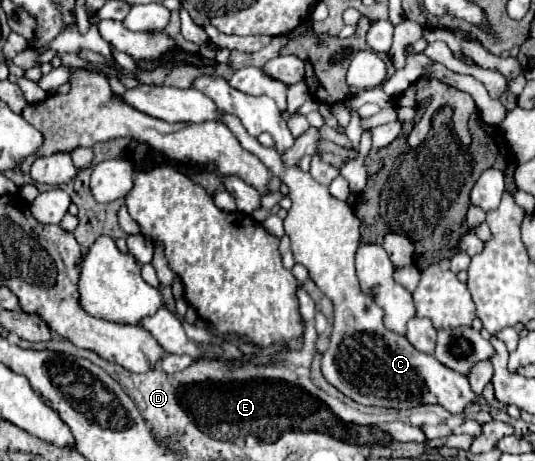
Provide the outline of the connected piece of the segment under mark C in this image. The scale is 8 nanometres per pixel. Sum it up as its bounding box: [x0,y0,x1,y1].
[220,112,478,414]

